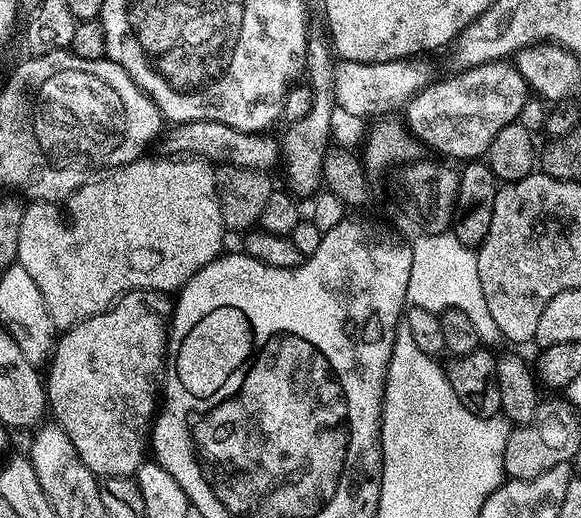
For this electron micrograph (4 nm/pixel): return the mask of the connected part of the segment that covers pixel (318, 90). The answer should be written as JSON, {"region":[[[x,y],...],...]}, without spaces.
{"region":[[[313,24],[308,30],[306,43],[306,84],[312,88],[310,111],[303,119],[291,122],[282,136],[282,153],[289,161],[287,188],[293,194],[315,194],[321,188],[324,179],[324,156],[333,144],[331,120],[336,104],[336,62],[330,38],[323,24]]]}

